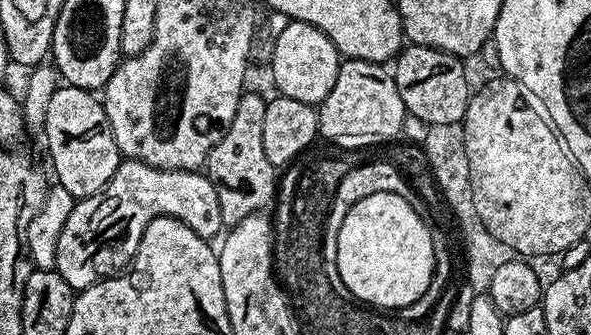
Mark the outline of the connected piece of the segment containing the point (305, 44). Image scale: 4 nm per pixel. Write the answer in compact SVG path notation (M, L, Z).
M291 21L286 29L277 37L276 48L273 49L269 70L275 78L278 94L293 97L293 101L305 101L312 105L323 102L324 97L333 89L333 81L337 81L337 69L341 62L339 50L333 41L321 29L308 23Z

